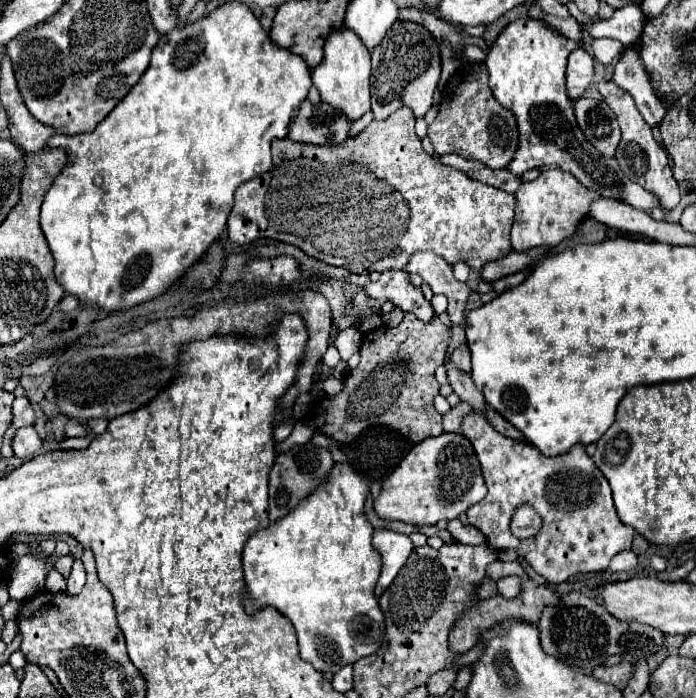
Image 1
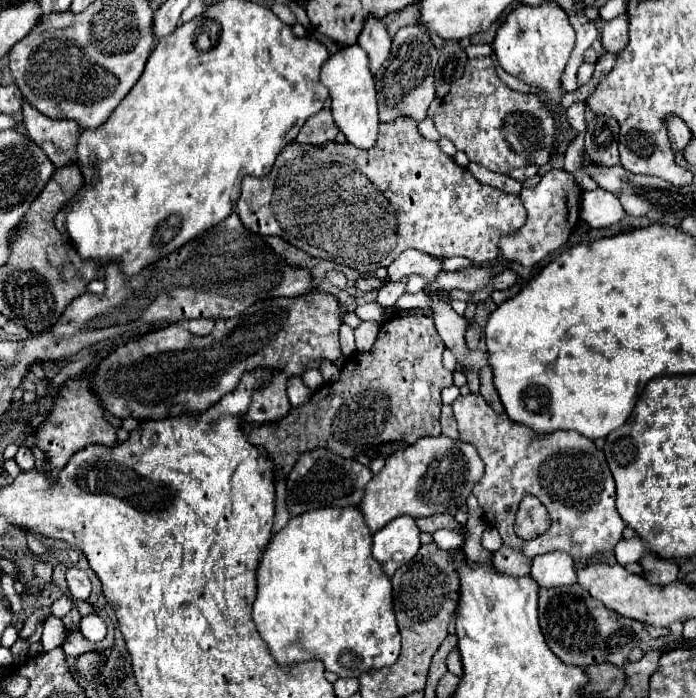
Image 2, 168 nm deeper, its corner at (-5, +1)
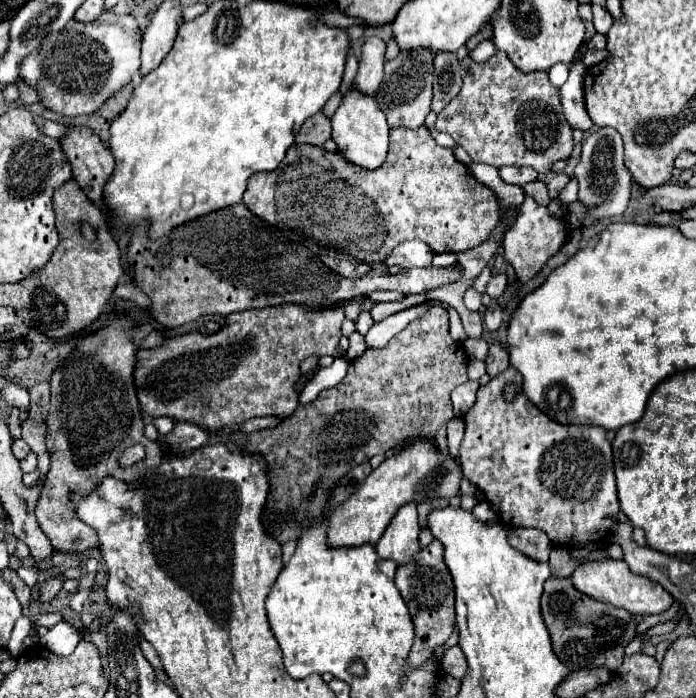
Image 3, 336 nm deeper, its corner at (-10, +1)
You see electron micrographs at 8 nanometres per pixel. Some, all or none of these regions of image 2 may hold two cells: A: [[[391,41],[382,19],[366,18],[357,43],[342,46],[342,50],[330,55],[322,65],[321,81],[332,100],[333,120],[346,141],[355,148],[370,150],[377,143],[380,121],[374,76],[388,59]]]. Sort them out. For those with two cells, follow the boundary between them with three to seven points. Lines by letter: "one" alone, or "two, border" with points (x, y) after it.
A: two, border (356, 43), (365, 52), (369, 71), (374, 75)

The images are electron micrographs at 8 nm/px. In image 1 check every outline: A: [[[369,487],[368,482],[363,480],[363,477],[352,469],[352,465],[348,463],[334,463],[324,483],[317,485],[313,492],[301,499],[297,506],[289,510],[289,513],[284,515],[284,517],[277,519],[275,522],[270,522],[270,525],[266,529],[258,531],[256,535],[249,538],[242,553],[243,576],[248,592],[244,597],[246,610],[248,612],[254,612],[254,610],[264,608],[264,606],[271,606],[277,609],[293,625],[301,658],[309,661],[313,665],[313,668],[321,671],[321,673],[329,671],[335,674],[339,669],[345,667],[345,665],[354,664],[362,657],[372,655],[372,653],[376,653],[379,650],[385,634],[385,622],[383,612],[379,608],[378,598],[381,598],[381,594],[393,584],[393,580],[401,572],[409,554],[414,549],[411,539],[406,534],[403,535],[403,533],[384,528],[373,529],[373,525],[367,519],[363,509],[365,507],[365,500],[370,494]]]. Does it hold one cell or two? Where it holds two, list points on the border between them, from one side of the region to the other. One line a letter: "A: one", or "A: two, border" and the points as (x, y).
A: two, border (374, 530), (371, 543), (380, 557), (379, 574), (373, 589), (373, 594), (377, 598)

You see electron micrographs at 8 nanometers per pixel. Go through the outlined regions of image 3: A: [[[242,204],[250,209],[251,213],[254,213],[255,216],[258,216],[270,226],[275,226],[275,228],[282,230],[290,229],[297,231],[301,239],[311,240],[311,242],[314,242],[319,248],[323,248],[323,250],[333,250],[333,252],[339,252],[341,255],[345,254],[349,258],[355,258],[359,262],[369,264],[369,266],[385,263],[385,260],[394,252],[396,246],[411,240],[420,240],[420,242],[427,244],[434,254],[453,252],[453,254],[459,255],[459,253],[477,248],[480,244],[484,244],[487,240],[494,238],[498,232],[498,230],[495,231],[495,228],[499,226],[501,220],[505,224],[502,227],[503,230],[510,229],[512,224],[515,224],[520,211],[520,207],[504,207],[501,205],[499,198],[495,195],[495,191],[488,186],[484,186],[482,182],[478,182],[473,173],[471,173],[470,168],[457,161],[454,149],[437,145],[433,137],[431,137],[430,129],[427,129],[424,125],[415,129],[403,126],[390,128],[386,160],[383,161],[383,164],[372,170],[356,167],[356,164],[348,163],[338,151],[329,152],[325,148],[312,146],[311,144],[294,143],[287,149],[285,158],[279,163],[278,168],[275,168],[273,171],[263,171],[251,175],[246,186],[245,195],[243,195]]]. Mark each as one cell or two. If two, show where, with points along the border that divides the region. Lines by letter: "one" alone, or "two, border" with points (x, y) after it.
A: one

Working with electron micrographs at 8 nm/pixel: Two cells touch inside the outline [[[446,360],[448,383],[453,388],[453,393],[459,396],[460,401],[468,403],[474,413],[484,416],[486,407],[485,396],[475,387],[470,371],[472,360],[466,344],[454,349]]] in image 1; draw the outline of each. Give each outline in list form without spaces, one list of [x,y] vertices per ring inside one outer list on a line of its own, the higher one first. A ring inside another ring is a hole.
[[[463,344],[454,350],[447,358],[450,360],[450,364],[453,364],[454,369],[457,369],[458,372],[470,374],[472,360],[468,346]]]
[[[446,360],[446,369],[448,376],[448,383],[453,388],[453,393],[459,396],[460,401],[468,403],[472,407],[474,413],[480,413],[484,416],[486,407],[485,396],[475,387],[471,374],[458,372],[454,369],[450,360]]]

